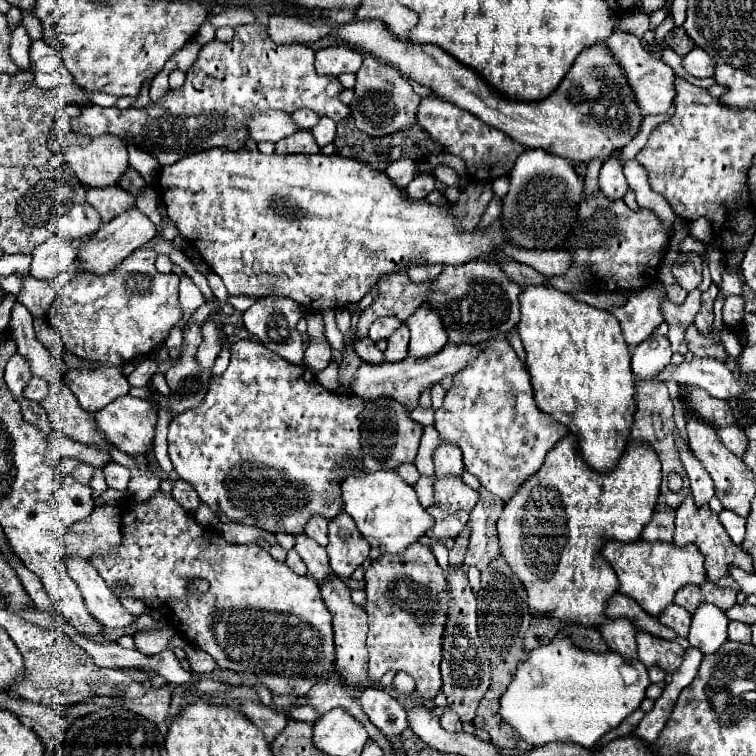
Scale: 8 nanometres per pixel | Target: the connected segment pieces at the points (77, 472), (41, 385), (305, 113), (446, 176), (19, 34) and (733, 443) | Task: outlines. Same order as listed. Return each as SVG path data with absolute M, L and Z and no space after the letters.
M79 464L75 470L73 470L73 478L81 484L89 484L91 480L91 474L93 474L93 466L89 464Z
M33 376L23 390L23 396L33 402L41 402L43 398L47 398L47 394L49 394L49 384L45 378L39 378L39 376Z
M307 108L295 110L295 112L291 114L291 118L293 118L293 122L295 122L295 126L297 126L299 130L311 130L311 128L315 126L315 122L319 120L319 116L317 116L315 112L307 110Z
M439 166L439 168L435 170L435 176L437 176L439 182L443 182L443 184L447 184L447 186L457 186L457 188L461 188L461 176L459 176L453 168L449 168L449 166Z
M17 26L17 30L13 30L13 40L11 40L11 58L19 68L29 68L29 48L31 48L31 38L27 36L25 26Z
M725 426L725 428L715 428L721 442L735 452L735 456L743 454L743 442L747 442L745 438L745 432L739 428L739 426Z

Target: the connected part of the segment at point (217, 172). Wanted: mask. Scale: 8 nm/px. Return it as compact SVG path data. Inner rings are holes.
M247 140L245 146L237 152L231 150L203 150L199 154L191 154L179 162L175 162L175 166L167 166L161 168L159 178L157 178L157 192L169 212L169 218L177 224L179 232L193 242L193 246L197 248L199 256L203 258L203 262L211 268L211 272L215 272L217 276L221 276L225 288L229 290L231 296L239 296L239 294L247 294L247 296L279 296L279 298L291 298L297 304L301 304L305 310L311 312L325 312L325 310L337 310L337 308L345 308L349 304L359 302L365 294L369 294L371 286L377 282L379 276L387 274L387 272L395 272L401 268L409 268L409 266L433 266L433 264L443 264L443 266L457 266L457 264L465 264L469 260L475 258L483 258L487 260L491 256L491 252L499 252L499 246L503 242L507 242L503 238L503 230L499 230L499 220L493 222L493 226L485 232L473 230L471 234L461 234L459 226L455 224L455 218L449 214L451 208L441 208L441 206L433 206L427 200L423 202L407 202L407 198L403 198L403 190L395 188L391 184L391 180L387 180L387 176L383 172L375 172L369 166L363 166L363 162L355 162L355 158L343 158L339 154L315 154L315 156L305 156L305 154L291 154L291 156L277 156L277 154L261 154L257 148L257 143L253 140Z

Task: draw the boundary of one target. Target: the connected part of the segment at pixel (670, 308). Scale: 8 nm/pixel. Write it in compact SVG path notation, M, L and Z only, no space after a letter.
M699 290L689 292L685 304L681 304L681 306L673 304L667 296L665 296L665 300L661 302L663 320L669 324L669 334L667 334L667 338L669 338L669 342L671 342L673 352L687 354L685 330L687 330L687 326L693 322L693 318L695 318L695 314L699 312L699 308L701 308L701 292L699 292Z

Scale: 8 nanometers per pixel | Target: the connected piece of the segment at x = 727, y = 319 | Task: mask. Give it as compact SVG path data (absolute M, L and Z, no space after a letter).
M731 296L723 304L723 322L727 326L737 326L743 318L743 298Z

